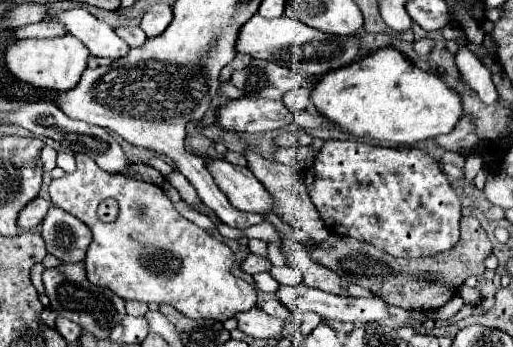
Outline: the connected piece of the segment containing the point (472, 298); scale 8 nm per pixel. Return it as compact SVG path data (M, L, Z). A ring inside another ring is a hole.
M466 282L462 284L462 288L458 288L456 296L460 296L460 298L464 300L464 304L470 304L470 306L474 306L474 308L482 306L482 302L484 302L484 294L482 294L478 288L468 286Z

